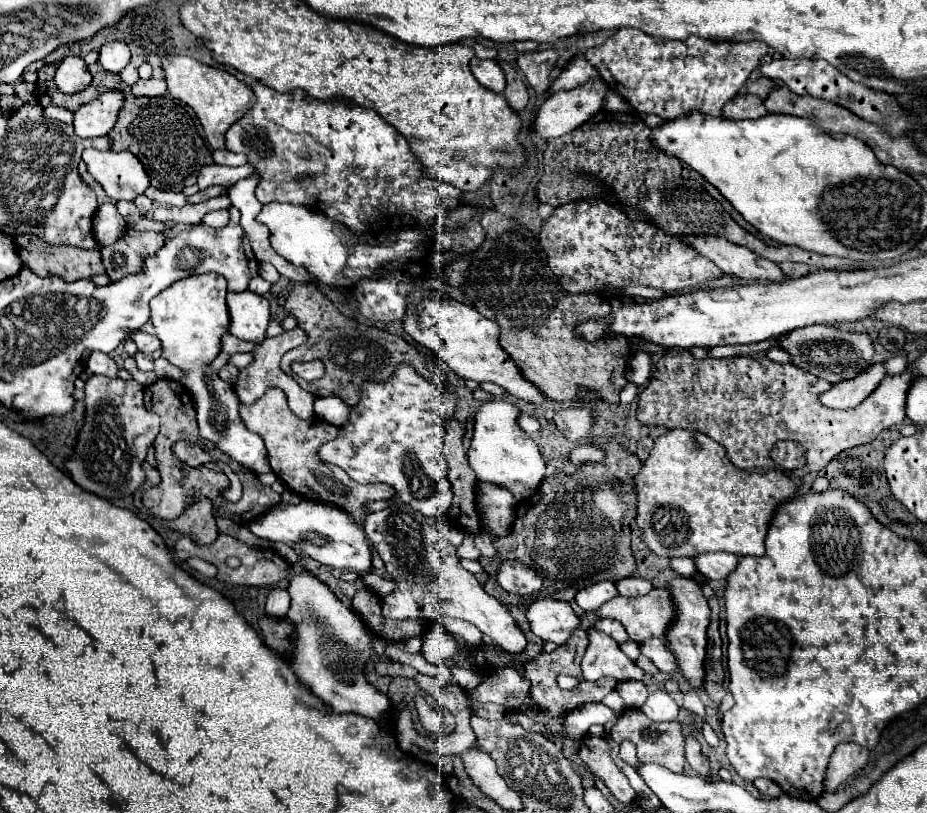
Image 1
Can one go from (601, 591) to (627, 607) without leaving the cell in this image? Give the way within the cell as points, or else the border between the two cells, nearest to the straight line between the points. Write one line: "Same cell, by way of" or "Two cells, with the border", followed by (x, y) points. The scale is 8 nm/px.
Two cells, with the border (593, 615), (598, 608), (602, 607), (602, 604), (609, 602), (621, 593)

